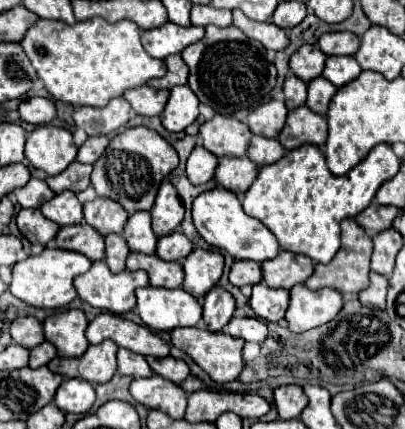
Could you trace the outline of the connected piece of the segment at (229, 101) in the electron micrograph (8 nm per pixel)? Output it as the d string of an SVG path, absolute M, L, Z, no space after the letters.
M207 26L203 40L187 46L181 52L181 58L189 66L189 88L203 104L211 106L219 114L229 116L237 110L257 106L275 86L277 70L267 58L267 50L259 42L249 40L235 26Z

